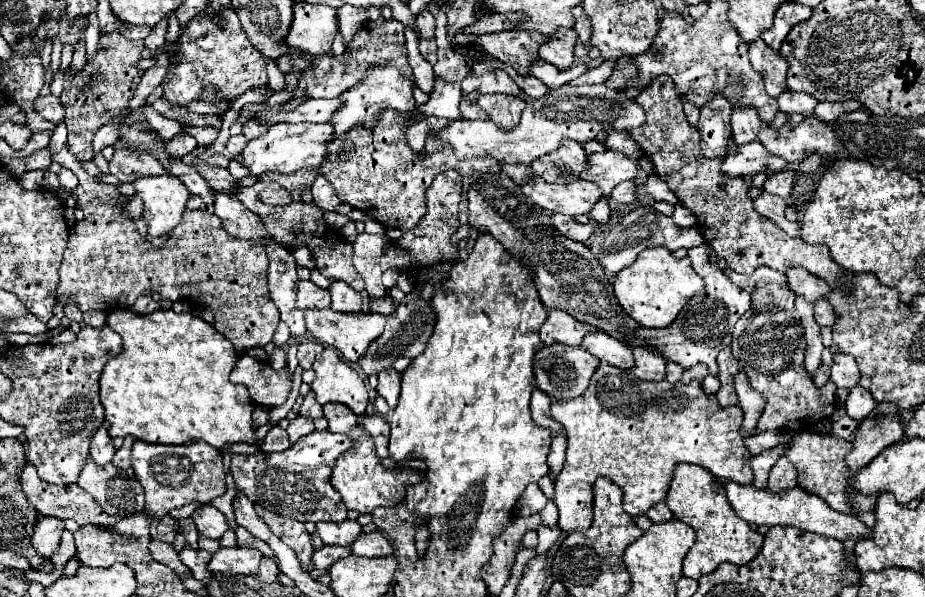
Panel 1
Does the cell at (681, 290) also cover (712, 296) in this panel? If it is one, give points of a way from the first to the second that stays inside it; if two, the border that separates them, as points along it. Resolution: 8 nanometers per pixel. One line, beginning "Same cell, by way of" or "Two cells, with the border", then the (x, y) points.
Two cells, with the border (641, 327), (646, 327), (648, 330), (667, 328), (679, 316), (684, 306), (695, 295), (703, 291), (703, 278), (694, 270), (691, 260), (687, 257)

